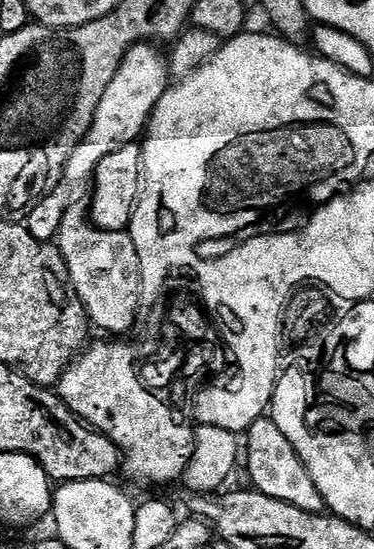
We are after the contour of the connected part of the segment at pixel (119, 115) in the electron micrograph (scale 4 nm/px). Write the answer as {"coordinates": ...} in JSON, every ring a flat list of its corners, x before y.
{"coordinates":[[139,42,126,53,121,67,117,69,117,74,114,75,113,81,109,83,109,87,105,89,105,93,101,97,101,102,97,105,93,123,90,125,85,139,74,148,73,153,63,168,62,179,58,181,56,188,51,189,46,196,40,198,32,206,25,219,27,230,38,241,52,242,59,234,61,220,64,219,65,211,71,206,82,204,88,198,93,185,95,169,101,159,106,157,106,155,113,154,114,151,123,149,127,145,134,144,144,134,147,123,150,121,151,113,155,110,161,95,169,87,169,63,166,56,164,54,162,56,157,49,160,48,157,48,154,44]]}

